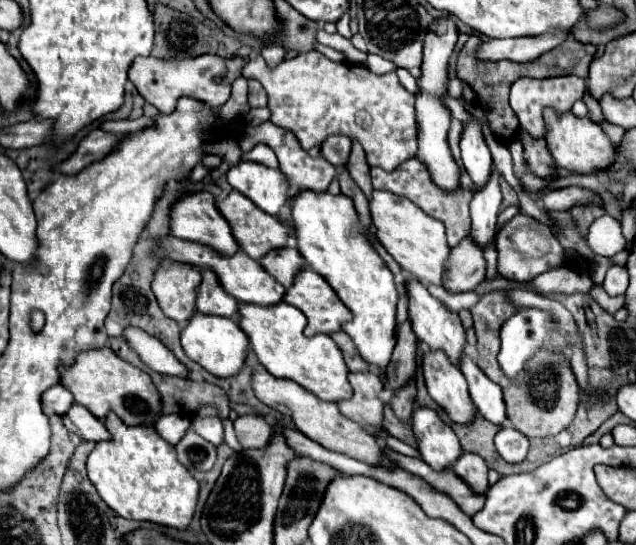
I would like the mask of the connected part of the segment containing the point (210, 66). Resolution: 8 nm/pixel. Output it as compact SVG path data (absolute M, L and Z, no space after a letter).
M204 53L198 57L168 57L168 59L158 59L158 57L138 57L134 59L128 79L134 83L138 93L152 103L160 113L170 113L176 107L176 99L182 95L194 97L204 101L210 107L222 107L228 97L230 97L230 81L226 77L226 59L220 55Z

